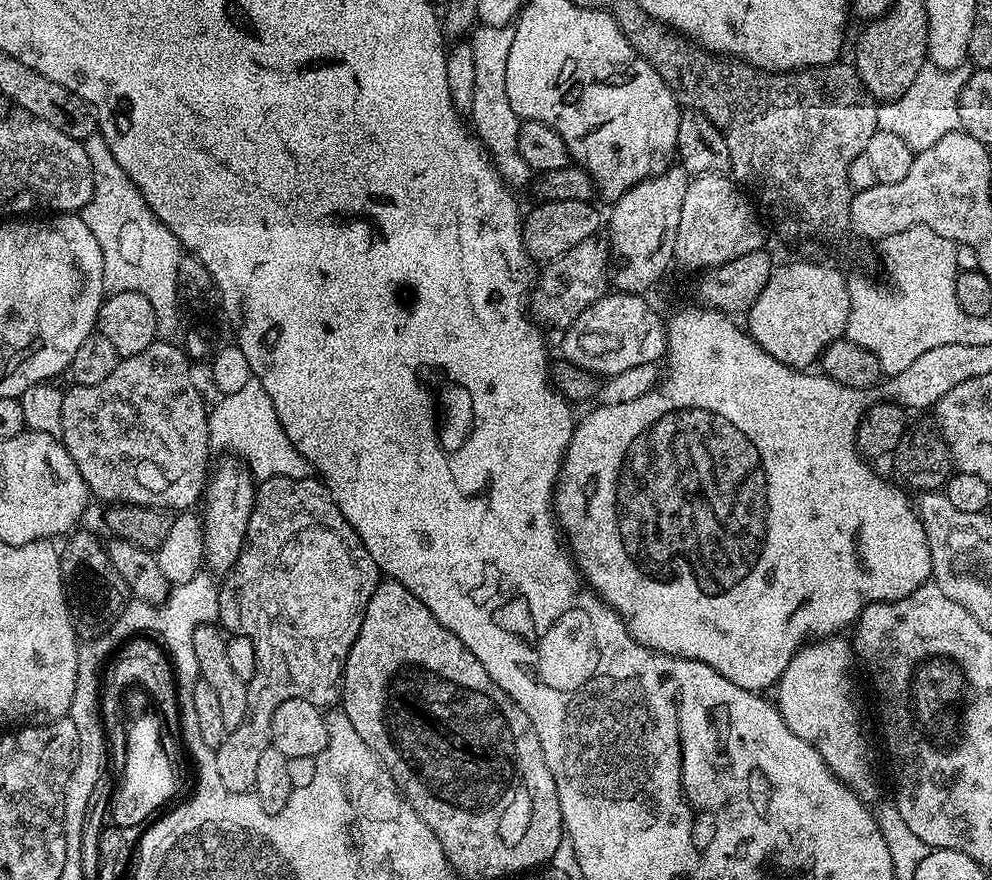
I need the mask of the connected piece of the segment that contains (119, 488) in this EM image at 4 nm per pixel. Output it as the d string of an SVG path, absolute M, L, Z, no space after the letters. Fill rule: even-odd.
M157 342L146 346L146 350L142 350L142 354L134 354L121 359L118 366L114 366L112 373L103 380L97 382L94 386L82 386L81 384L72 384L67 391L64 392L62 398L62 410L60 417L62 418L62 426L60 427L59 439L62 441L64 448L73 459L74 465L78 466L81 476L85 478L88 484L89 493L93 497L96 496L100 500L105 500L105 505L113 504L141 504L142 506L150 506L151 508L162 508L165 510L188 510L193 506L199 505L202 497L206 492L206 485L210 479L210 464L208 468L208 452L210 453L210 445L208 443L208 414L209 405L204 405L204 400L200 397L200 388L196 385L196 380L192 377L193 365L190 363L190 357L183 347L180 348L176 344L163 344Z

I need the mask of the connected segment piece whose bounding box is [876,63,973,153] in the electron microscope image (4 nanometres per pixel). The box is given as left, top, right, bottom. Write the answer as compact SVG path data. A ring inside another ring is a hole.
M967 63L947 70L926 66L918 74L918 78L910 82L910 90L906 90L906 94L902 94L897 100L881 103L877 107L878 129L898 134L914 153L934 146L934 142L938 142L948 132L960 128L958 100L962 86L966 86L972 73L973 69Z

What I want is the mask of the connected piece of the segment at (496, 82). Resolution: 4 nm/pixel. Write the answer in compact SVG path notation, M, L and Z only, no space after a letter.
M477 27L471 33L470 43L473 48L475 67L474 100L470 109L471 127L505 183L514 188L528 182L530 184L532 180L530 175L533 175L534 169L526 163L520 153L522 121L514 114L514 106L510 106L510 98L506 98L506 58L510 58L510 46L514 46L514 27Z

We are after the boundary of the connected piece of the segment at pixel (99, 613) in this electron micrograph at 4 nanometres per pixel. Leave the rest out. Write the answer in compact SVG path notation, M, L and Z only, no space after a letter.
M76 530L63 541L60 553L60 573L64 576L66 595L71 604L72 624L81 637L99 636L120 617L129 599L128 587L122 582L122 574L114 570L107 547L96 536Z

